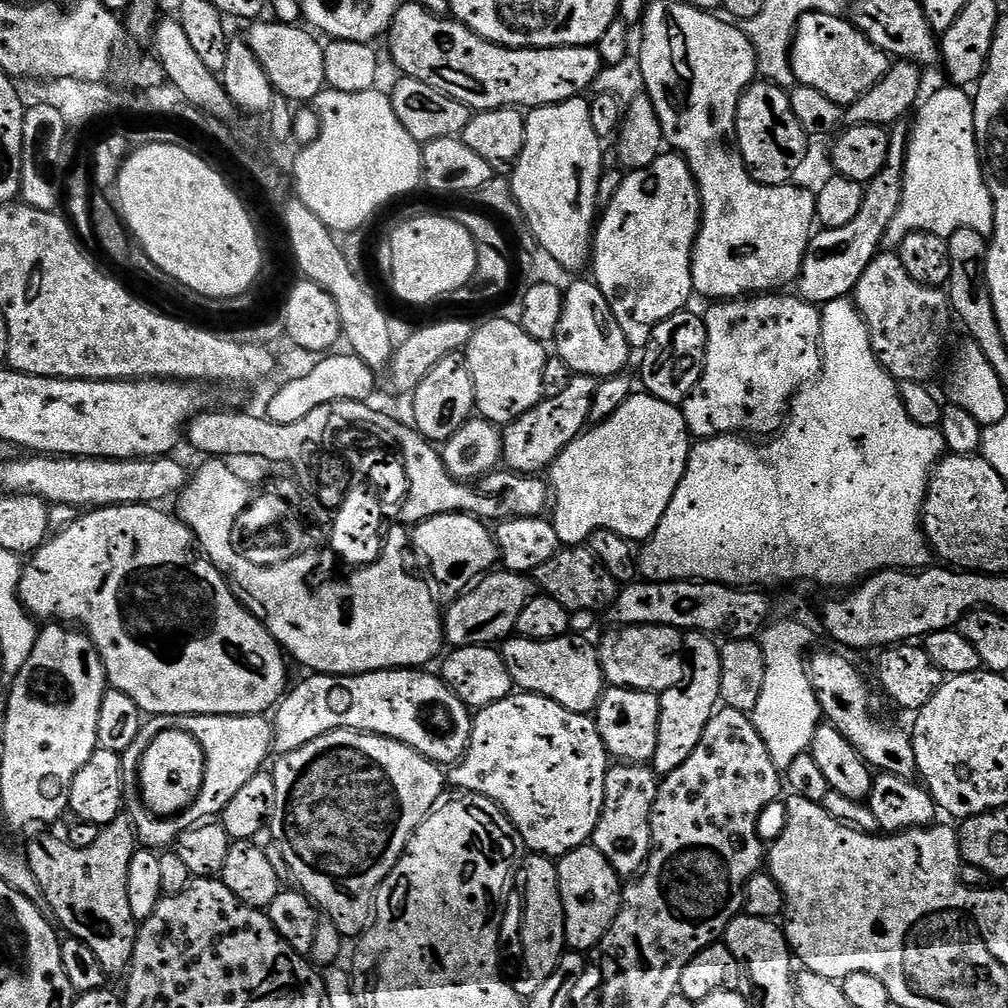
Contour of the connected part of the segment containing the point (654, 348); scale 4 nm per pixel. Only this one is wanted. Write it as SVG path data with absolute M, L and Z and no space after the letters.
M685 310L663 320L652 329L648 347L642 352L644 365L640 368L640 376L644 379L643 391L667 404L683 405L704 372L707 341L703 315L695 316L692 310Z

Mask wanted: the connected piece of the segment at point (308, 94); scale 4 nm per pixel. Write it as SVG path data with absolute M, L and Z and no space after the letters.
M253 23L249 27L253 28L246 33L246 39L252 48L252 53L258 58L262 70L268 75L273 89L279 95L285 96L287 100L293 102L299 102L299 100L304 100L300 102L315 101L316 96L326 87L325 45L321 42L319 44L315 40L317 37L311 31L308 31L309 33L303 32L296 24L260 23Z

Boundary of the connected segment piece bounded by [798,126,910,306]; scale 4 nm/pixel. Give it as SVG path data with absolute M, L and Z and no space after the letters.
M896 126L891 129L888 161L886 161L881 172L866 184L862 210L858 214L858 218L854 218L854 222L850 222L850 226L838 226L837 228L826 228L817 231L812 239L808 241L808 249L804 255L798 277L798 285L800 284L798 295L800 299L817 306L823 306L835 300L851 297L858 286L858 278L862 278L862 270L866 270L866 266L870 266L872 259L881 251L884 236L888 232L890 222L898 210L900 195L904 189L904 153L908 147L910 132L907 127L900 127L904 126Z

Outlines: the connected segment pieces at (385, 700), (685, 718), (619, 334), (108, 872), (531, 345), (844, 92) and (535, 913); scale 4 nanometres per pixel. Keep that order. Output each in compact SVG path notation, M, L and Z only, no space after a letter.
M398 668L387 672L361 672L358 676L312 674L309 677L285 695L271 717L272 742L277 753L293 752L306 746L306 742L314 742L314 738L322 738L322 734L336 732L340 728L397 740L441 766L459 764L468 751L473 713L445 686L439 675L431 676L428 670Z
M688 630L683 633L683 637L684 678L659 695L658 743L655 746L655 758L650 764L660 776L672 773L690 758L720 702L720 644L706 632Z
M576 278L564 292L564 309L562 322L558 322L558 334L554 341L554 352L570 366L573 374L593 376L596 381L603 382L612 376L619 376L625 371L628 359L634 355L622 326L618 326L618 318L614 318L614 310L610 310L610 302L606 302L606 294L591 279Z
M124 814L115 816L109 824L101 827L94 846L76 848L73 844L69 844L67 839L60 837L59 840L56 836L36 836L28 844L26 863L38 882L42 900L48 903L47 911L51 913L55 923L61 929L64 927L68 931L67 935L71 939L86 942L86 946L90 946L90 950L94 950L94 958L98 958L98 962L102 962L102 970L105 977L108 978L123 977L132 964L138 922L134 918L134 914L130 914L130 898L126 890L126 882L128 881L130 862L137 850L136 830L133 828L131 820Z
M515 319L488 320L472 333L466 349L468 369L474 378L475 411L490 424L507 426L545 399L542 370L545 345L530 338Z
M807 12L798 22L796 36L792 39L792 72L796 75L796 84L805 84L820 91L821 94L826 94L830 102L841 106L853 104L879 82L889 67L888 53L874 46L874 42L863 36L851 19L843 15L831 16L825 12Z
M525 855L524 865L520 868L520 884L524 887L524 917L520 920L520 944L524 947L525 976L515 981L514 987L519 996L533 996L554 974L560 957L566 951L566 922L562 894L558 882L557 861L551 856Z

